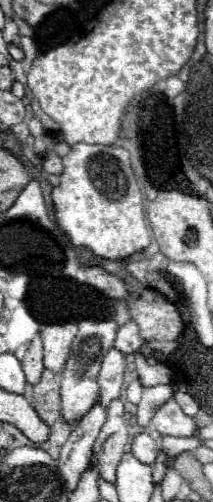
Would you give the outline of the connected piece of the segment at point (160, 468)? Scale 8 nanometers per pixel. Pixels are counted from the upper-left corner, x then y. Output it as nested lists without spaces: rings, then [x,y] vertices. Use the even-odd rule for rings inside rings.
[[[160,453],[156,459],[156,462],[153,467],[153,481],[154,484],[160,484],[164,477],[165,473],[167,472],[167,465],[166,465],[166,455],[164,453]]]

